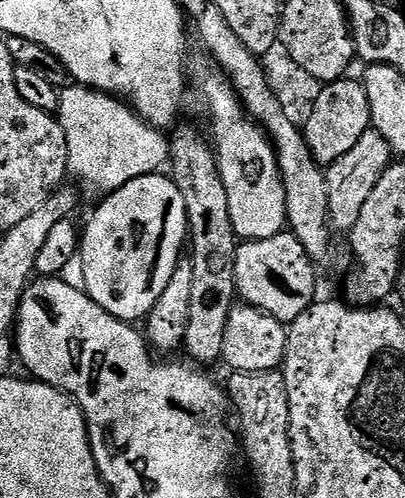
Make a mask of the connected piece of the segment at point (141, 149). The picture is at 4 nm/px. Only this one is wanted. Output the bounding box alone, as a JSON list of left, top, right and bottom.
[57,85,169,193]

